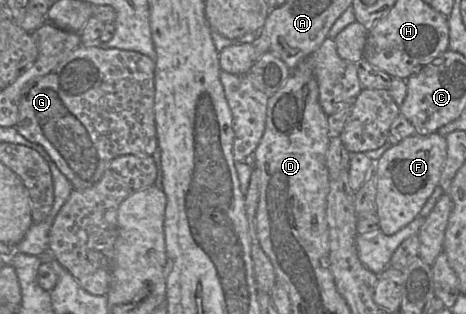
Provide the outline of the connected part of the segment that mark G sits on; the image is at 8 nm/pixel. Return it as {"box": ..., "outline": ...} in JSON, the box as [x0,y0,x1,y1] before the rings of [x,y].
{"box":[16,45,157,190],"outline":[[[81,45],[50,73],[29,81],[21,92],[16,130],[41,145],[74,190],[94,185],[109,163],[121,155],[149,155],[157,149],[154,113],[155,62],[136,51]]]}

